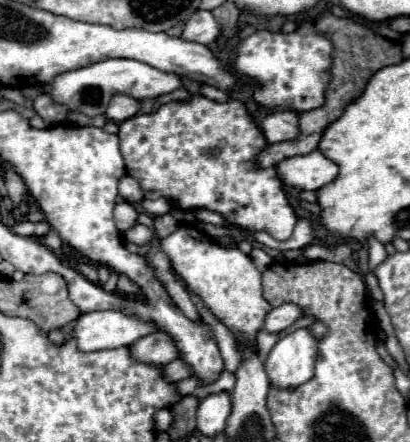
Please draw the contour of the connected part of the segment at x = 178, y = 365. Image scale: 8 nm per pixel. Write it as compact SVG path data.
M179 358L173 360L171 364L165 364L165 368L163 368L163 378L167 382L179 382L179 380L183 380L187 376L189 376L189 368Z

